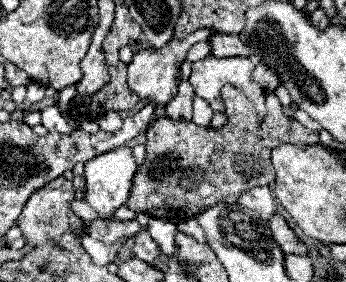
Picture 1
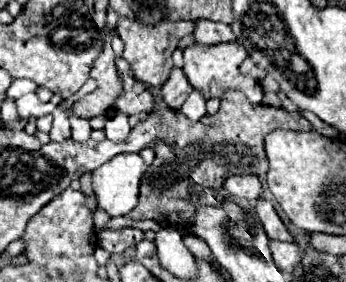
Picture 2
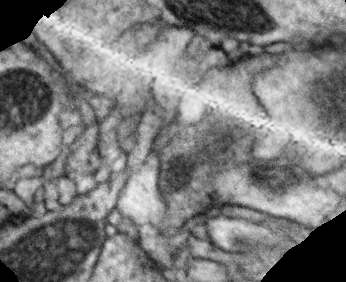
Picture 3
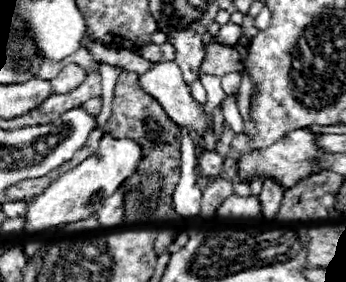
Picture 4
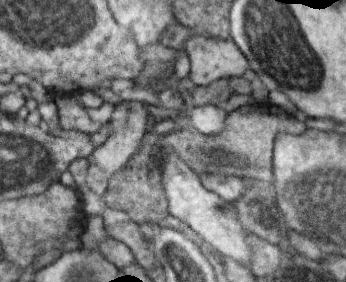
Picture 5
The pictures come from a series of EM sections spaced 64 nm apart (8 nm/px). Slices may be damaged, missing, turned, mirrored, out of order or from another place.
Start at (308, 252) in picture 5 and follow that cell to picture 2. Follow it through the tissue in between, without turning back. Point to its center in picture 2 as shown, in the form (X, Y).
(324, 243)

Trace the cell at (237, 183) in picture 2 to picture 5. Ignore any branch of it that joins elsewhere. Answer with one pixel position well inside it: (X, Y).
(229, 188)

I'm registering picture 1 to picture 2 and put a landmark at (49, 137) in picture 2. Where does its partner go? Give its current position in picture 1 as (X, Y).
(42, 127)

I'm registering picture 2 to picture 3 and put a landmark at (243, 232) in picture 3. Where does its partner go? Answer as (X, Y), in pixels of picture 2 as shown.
(185, 260)

